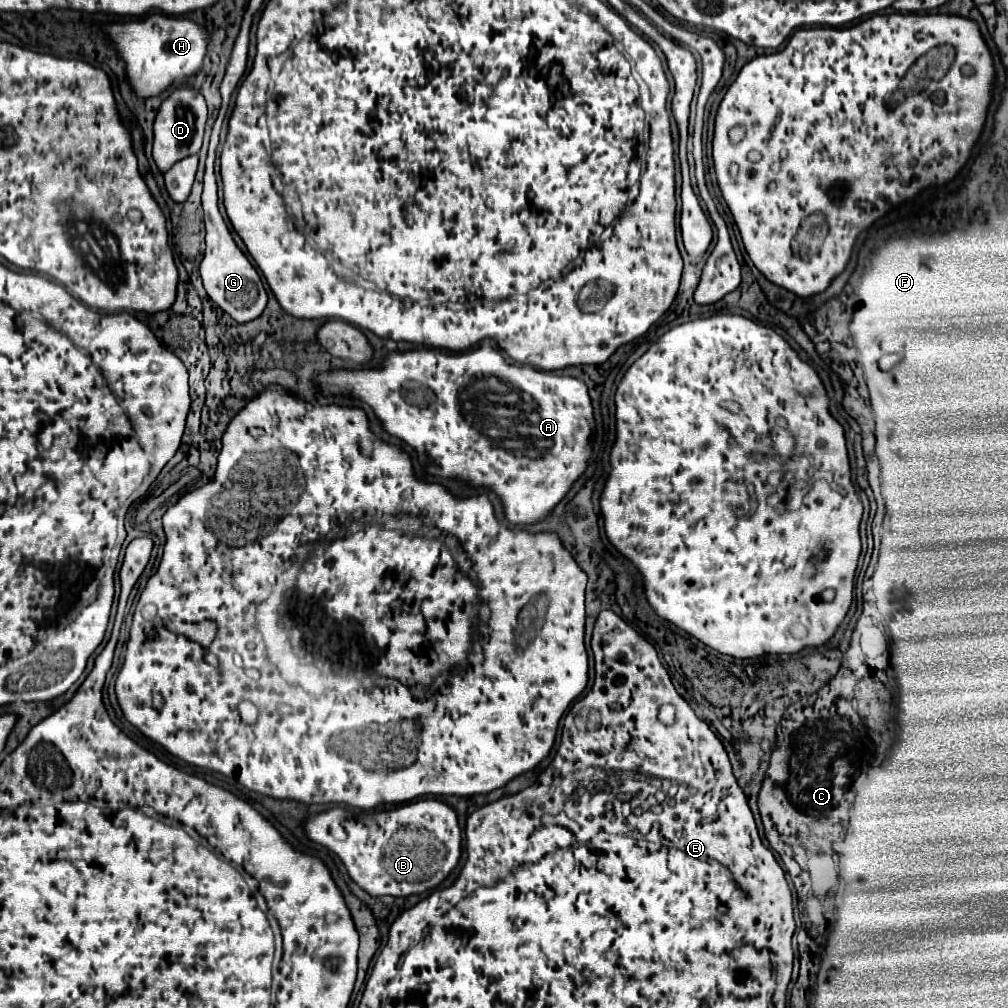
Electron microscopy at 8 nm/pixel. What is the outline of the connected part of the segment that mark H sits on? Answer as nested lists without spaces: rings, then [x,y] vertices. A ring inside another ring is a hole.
[[[151,14],[141,22],[123,22],[103,26],[113,40],[127,66],[127,76],[137,96],[159,96],[169,84],[183,82],[187,76],[199,70],[205,56],[205,32],[187,18],[171,18]]]

